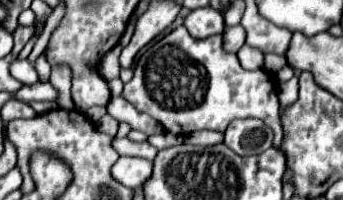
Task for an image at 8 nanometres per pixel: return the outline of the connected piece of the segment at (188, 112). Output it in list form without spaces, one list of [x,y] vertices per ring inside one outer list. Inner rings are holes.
[[[177,26],[139,56],[135,70],[121,69],[120,79],[127,83],[123,98],[139,112],[153,116],[165,130],[181,136],[189,136],[195,130],[225,132],[231,120],[259,118],[273,128],[275,146],[279,146],[283,138],[279,98],[271,76],[265,70],[241,68],[237,54],[225,52],[221,44],[221,36],[197,40],[185,26]]]

